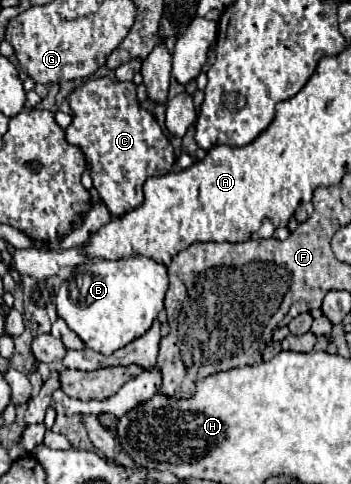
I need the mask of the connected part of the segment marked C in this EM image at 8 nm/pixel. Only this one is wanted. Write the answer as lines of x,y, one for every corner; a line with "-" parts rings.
97,78
83,86
79,86
71,96
69,104
73,108
73,122
65,130
67,140
75,146
79,146
85,154
87,164
91,166
93,186
99,190
99,196
103,198
105,206
113,216
123,216
125,212
131,212
133,208
139,208
143,204
143,182
151,176
163,176
169,174
175,164
173,148
163,134
161,126
153,118
151,112
143,110
135,96
135,84
133,82
117,82
109,78

